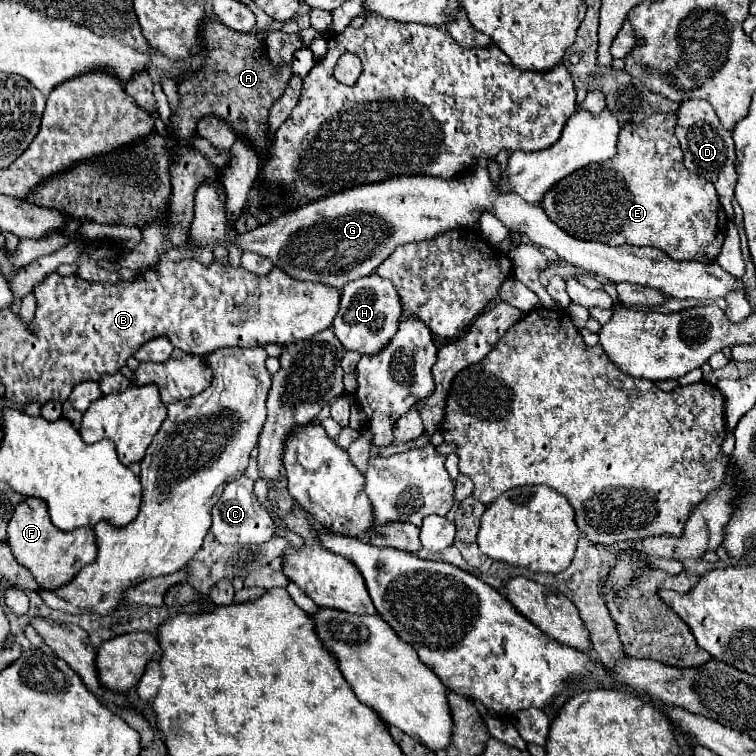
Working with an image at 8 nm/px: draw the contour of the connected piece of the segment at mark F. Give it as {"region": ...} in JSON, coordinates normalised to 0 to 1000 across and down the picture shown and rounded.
{"region":[[[32,659],[16,680],[11,690],[11,720],[16,722],[16,733],[21,741],[34,749],[48,765],[56,780],[74,780],[90,772],[114,746],[127,741],[127,709],[122,698],[101,698],[98,704],[82,704],[71,698],[61,669],[50,659]]]}

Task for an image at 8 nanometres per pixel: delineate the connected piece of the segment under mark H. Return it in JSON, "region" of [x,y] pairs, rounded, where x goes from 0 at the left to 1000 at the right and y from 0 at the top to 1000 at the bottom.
{"region":[[[489,362],[479,370],[466,370],[452,381],[450,413],[442,421],[442,442],[458,463],[471,463],[476,468],[503,466],[526,434],[532,418],[532,399],[526,397],[526,384],[516,370],[505,370],[500,362]]]}

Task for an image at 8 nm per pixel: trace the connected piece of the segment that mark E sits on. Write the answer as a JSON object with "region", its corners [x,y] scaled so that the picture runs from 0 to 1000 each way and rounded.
{"region":[[[865,151],[847,164],[825,164],[817,177],[817,204],[810,212],[772,220],[743,235],[722,254],[717,265],[720,280],[735,299],[767,317],[791,317],[807,325],[865,325],[892,344],[944,347],[960,312],[960,283],[950,267],[944,243],[905,222],[902,198],[892,180],[892,164],[894,151]]]}

